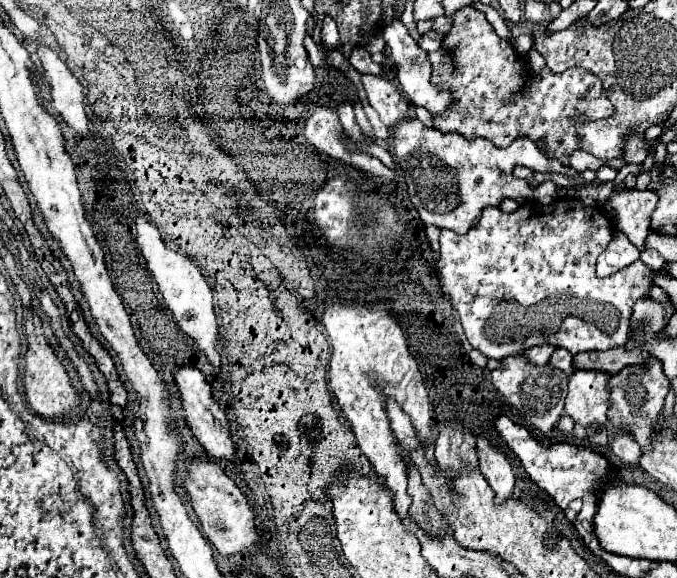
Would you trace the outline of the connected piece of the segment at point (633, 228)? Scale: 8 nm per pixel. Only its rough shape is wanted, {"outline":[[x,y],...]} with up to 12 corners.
{"outline":[[626,165],[615,179],[609,205],[617,229],[645,249],[657,195],[623,191],[623,179],[641,165]]}

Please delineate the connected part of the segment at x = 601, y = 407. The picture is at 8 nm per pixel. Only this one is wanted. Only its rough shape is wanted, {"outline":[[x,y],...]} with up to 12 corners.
{"outline":[[577,369],[565,413],[579,425],[607,421],[609,375]]}

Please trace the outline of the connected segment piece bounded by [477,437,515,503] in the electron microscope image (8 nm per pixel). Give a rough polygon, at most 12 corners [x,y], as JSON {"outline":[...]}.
{"outline":[[477,437],[479,469],[495,501],[513,495],[513,471],[507,457],[485,437]]}

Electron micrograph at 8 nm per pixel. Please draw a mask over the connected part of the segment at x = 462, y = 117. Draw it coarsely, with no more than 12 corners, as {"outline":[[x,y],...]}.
{"outline":[[465,7],[431,83],[453,95],[441,133],[543,141],[567,167],[575,117],[613,115],[581,67],[535,77],[527,57]]}

